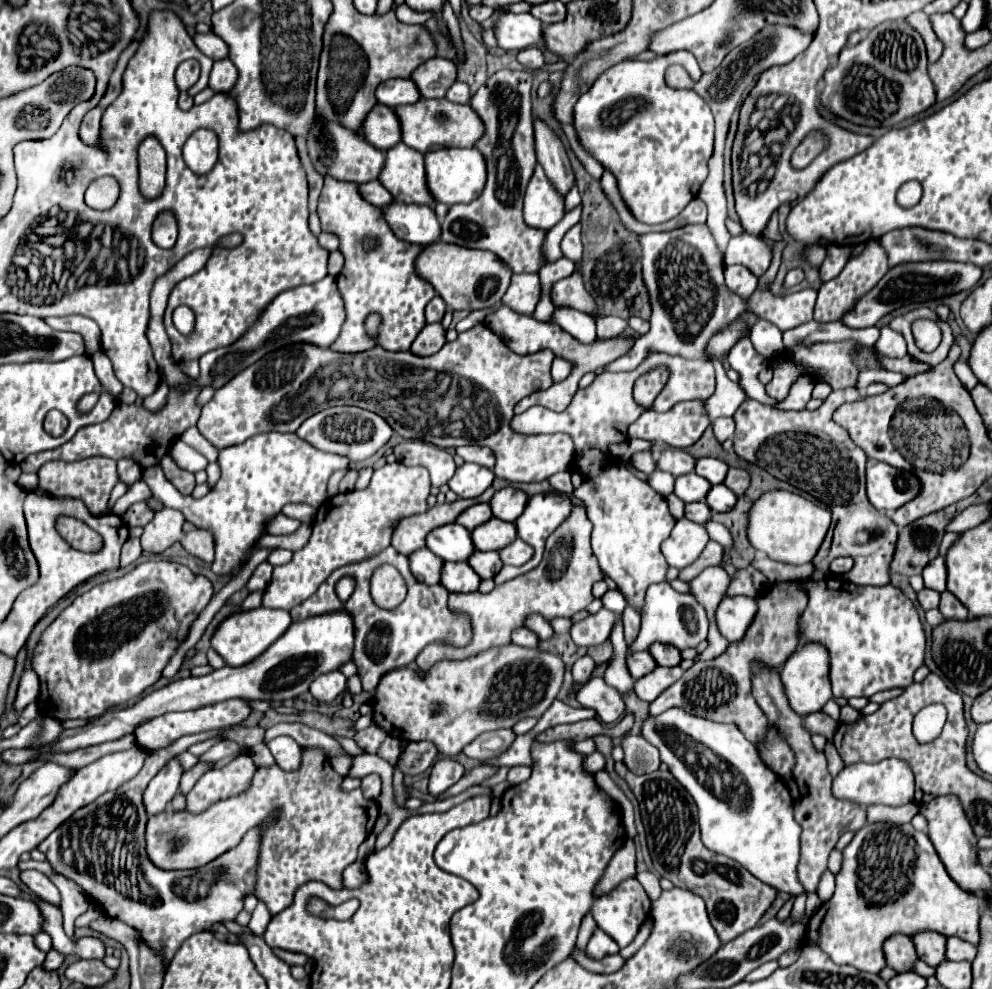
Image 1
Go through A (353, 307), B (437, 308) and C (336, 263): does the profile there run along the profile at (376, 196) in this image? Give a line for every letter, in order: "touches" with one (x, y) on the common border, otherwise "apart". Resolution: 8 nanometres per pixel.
A: touches (367, 200)
B: apart
C: apart

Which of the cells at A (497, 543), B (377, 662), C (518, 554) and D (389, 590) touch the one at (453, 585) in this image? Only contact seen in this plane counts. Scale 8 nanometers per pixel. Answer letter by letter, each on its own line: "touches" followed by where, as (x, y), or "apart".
A: apart
B: touches (445, 587)
C: apart
D: apart

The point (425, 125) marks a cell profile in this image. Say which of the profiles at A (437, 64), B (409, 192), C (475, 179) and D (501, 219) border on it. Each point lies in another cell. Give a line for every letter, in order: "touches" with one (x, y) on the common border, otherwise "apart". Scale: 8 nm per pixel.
A: touches (433, 98)
B: touches (412, 148)
C: touches (449, 147)
D: touches (481, 119)

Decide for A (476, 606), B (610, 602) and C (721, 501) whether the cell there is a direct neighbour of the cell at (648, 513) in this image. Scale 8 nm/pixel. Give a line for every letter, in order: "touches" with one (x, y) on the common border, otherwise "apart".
A: touches (590, 540)
B: touches (622, 595)
C: apart

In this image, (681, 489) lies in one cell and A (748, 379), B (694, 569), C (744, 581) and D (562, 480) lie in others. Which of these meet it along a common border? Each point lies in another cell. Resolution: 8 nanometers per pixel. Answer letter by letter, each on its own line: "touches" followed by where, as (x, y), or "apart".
A: apart
B: apart
C: apart
D: apart

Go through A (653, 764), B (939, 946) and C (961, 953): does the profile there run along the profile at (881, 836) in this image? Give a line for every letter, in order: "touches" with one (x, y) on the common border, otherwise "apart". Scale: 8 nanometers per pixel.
A: apart
B: touches (929, 930)
C: touches (962, 939)

